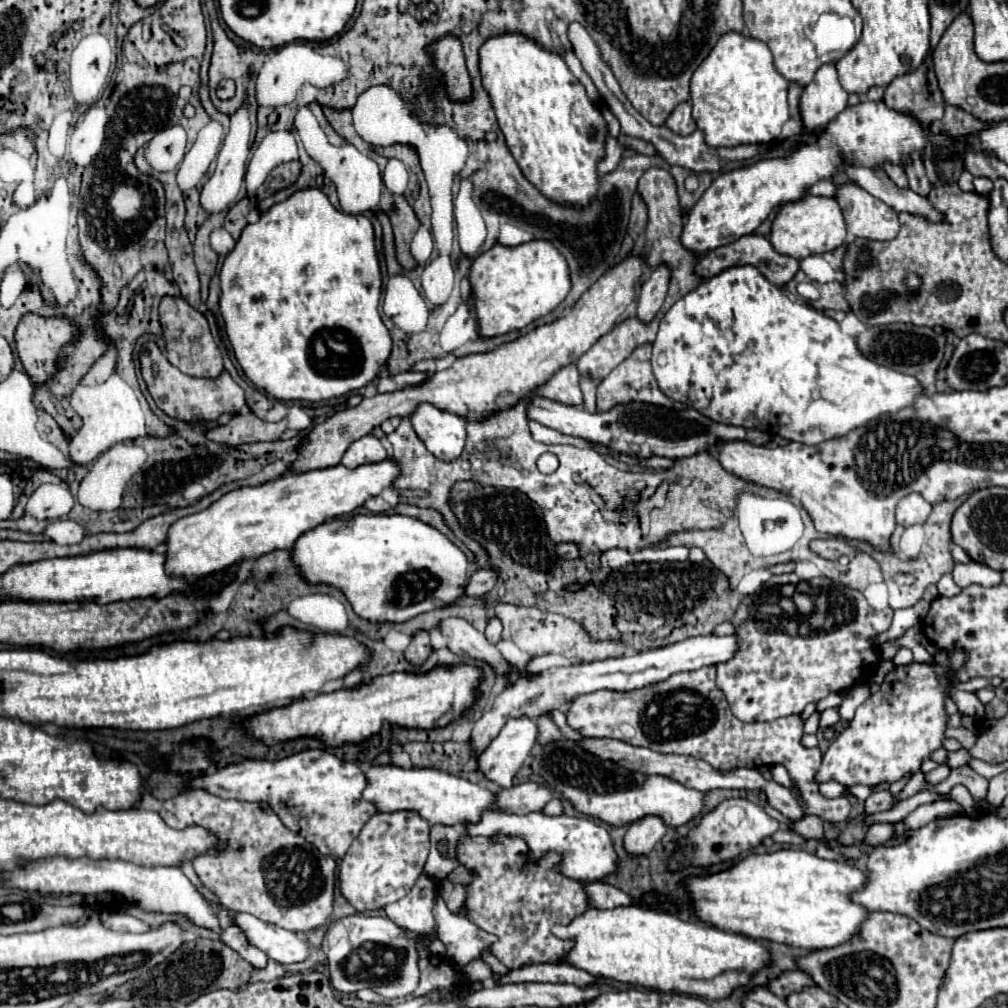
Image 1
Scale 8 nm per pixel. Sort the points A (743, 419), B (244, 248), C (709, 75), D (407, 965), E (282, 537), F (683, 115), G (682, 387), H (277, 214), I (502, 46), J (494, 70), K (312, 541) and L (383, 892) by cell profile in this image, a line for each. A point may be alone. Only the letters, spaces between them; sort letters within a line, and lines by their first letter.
A G
B H
C
D
E
F
I J
K
L

